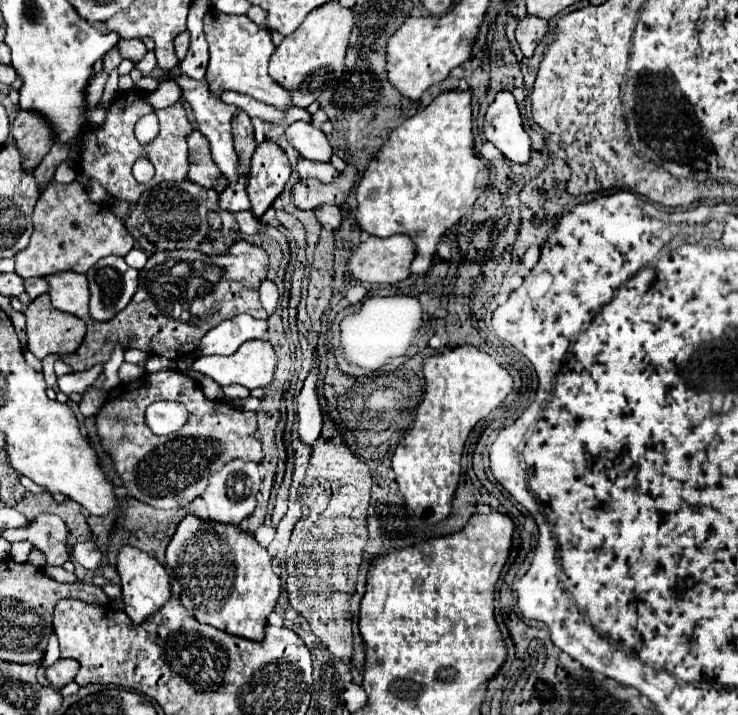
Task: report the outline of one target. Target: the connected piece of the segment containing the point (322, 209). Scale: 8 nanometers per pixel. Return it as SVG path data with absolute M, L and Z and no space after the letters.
M324 204L324 206L318 206L316 210L316 218L318 222L326 228L326 230L336 230L340 226L340 208L334 206L334 204Z

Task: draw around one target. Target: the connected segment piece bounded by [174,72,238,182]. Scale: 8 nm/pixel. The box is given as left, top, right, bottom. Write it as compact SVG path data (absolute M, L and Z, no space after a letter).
M176 72L174 74L174 82L182 90L182 102L186 102L186 104L192 106L192 112L194 112L194 118L196 118L196 124L198 124L196 128L210 142L212 160L216 162L216 166L220 168L220 172L230 178L230 182L236 182L238 180L238 156L236 156L234 146L232 146L232 118L236 118L238 108L232 106L232 104L224 104L222 100L210 98L210 90L208 90L208 82L206 80L198 82L198 80L192 80L190 76L182 74L182 72Z

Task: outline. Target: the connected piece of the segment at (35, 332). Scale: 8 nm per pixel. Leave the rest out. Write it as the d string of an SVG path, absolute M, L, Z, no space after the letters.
M42 294L38 296L36 300L32 300L24 312L26 316L26 334L28 334L28 350L36 356L36 358L44 358L46 354L56 354L56 356L62 356L62 354L74 354L82 340L84 340L84 334L86 334L86 324L84 320L72 316L72 314L66 314L66 312L60 312L60 310L54 310L54 306L50 304L50 296L48 294Z

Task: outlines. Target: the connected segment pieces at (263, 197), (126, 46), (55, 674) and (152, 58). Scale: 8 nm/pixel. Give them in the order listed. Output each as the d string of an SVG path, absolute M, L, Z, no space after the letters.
M264 140L252 156L252 170L246 186L252 206L250 210L254 212L256 218L260 218L280 196L288 176L290 176L290 162L286 154L274 142Z
M120 38L118 44L116 44L116 48L118 48L118 52L120 52L122 58L132 60L134 64L136 64L144 54L146 54L146 46L144 46L142 40L138 40L138 38L132 38L132 40Z
M58 658L52 666L46 668L44 676L48 678L48 682L50 682L56 690L60 690L62 686L66 686L68 682L74 680L76 672L78 672L78 662L76 662L76 660L70 660L70 658L68 658L68 660Z
M154 50L148 51L148 54L136 64L136 68L142 72L143 76L150 76L154 68L156 68L156 56Z

